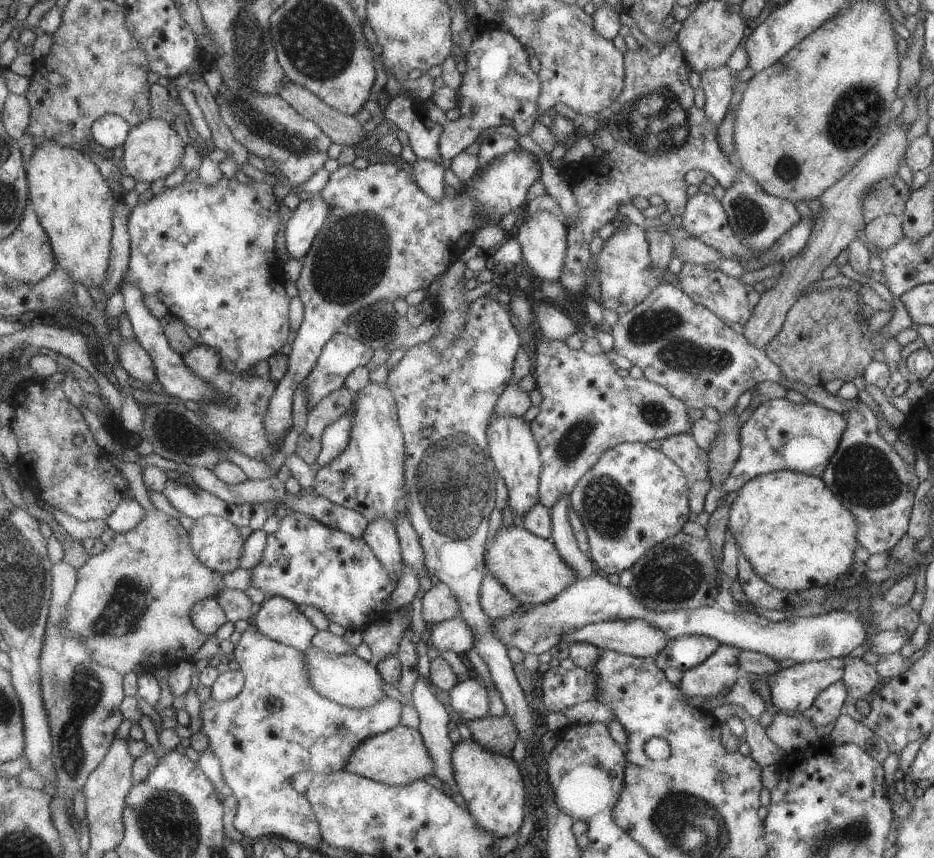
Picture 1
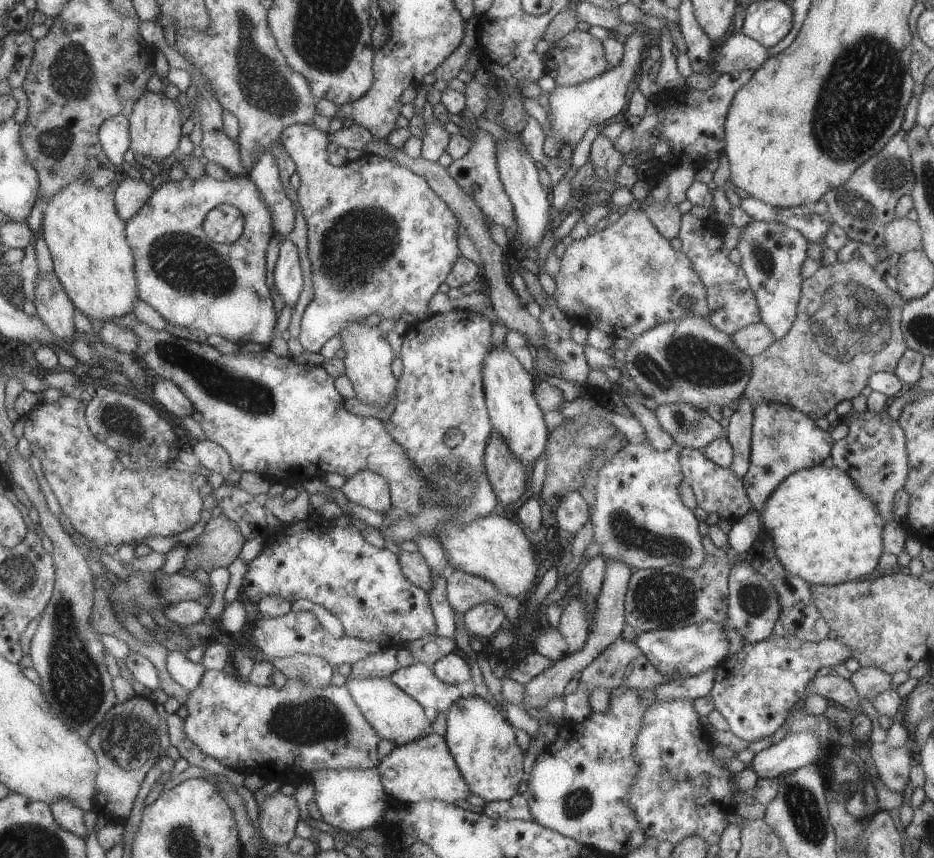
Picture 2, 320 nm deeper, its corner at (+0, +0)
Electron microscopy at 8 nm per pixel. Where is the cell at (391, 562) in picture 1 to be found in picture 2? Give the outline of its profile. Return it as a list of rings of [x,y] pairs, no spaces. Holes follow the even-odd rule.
[[[367,469],[353,473],[340,488],[347,501],[374,511],[390,512],[390,488],[386,480]]]

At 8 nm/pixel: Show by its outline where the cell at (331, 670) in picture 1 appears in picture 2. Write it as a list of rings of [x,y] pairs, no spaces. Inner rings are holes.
[[[347,677],[344,684],[349,691],[352,701],[357,705],[363,718],[371,725],[371,728],[380,736],[392,743],[395,747],[416,741],[421,737],[431,735],[431,723],[427,721],[423,713],[423,707],[395,686],[388,678],[378,679],[366,677]]]

